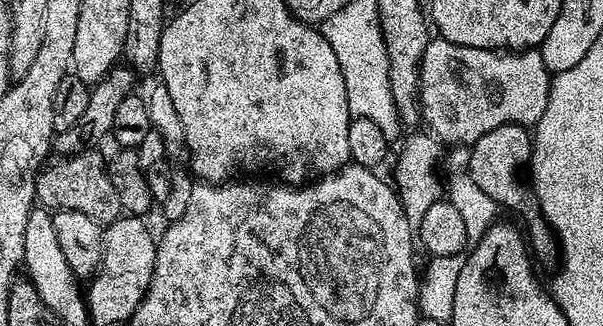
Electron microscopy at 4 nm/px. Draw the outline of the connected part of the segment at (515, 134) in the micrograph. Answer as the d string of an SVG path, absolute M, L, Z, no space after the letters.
M507 124L490 130L471 145L470 156L466 158L466 170L477 183L478 188L489 195L490 200L496 203L497 207L514 210L527 223L524 232L535 263L542 270L544 268L552 272L559 267L562 258L559 240L549 225L549 217L542 214L536 188L525 175L521 176L522 170L525 171L531 163L533 143L531 133L525 125Z

